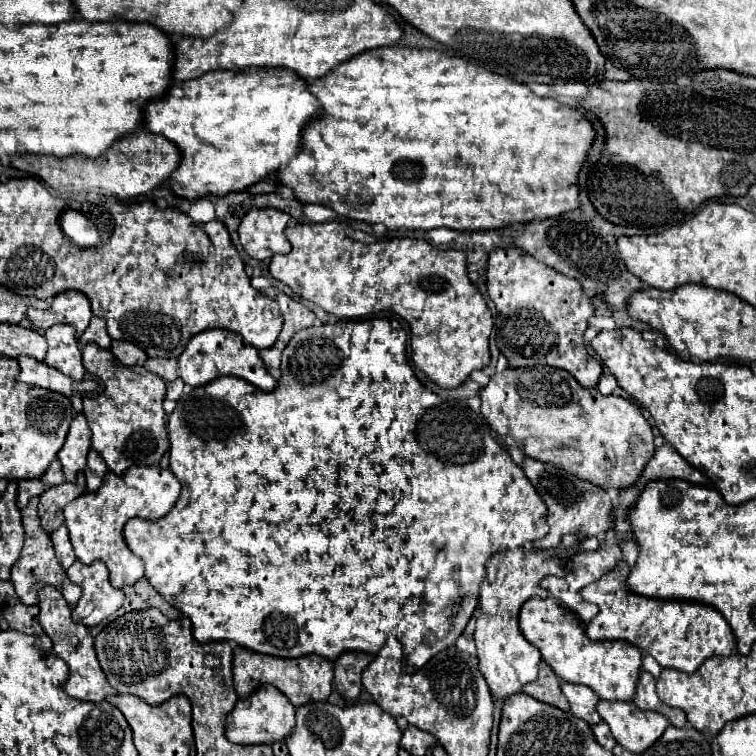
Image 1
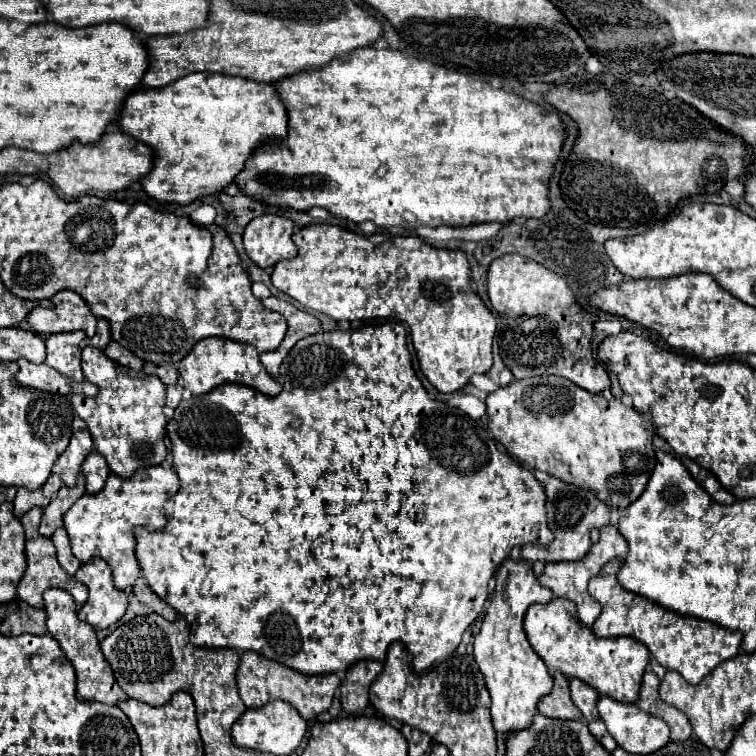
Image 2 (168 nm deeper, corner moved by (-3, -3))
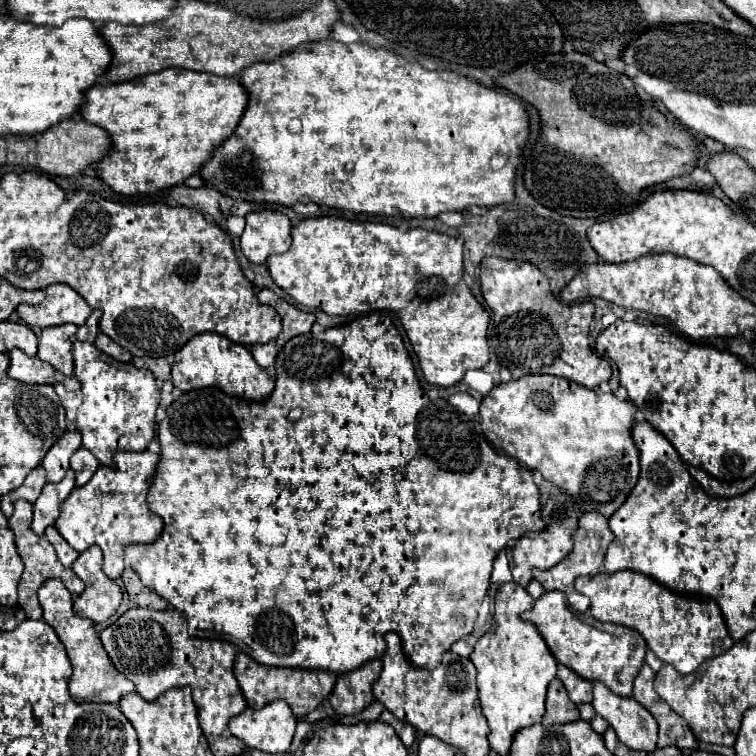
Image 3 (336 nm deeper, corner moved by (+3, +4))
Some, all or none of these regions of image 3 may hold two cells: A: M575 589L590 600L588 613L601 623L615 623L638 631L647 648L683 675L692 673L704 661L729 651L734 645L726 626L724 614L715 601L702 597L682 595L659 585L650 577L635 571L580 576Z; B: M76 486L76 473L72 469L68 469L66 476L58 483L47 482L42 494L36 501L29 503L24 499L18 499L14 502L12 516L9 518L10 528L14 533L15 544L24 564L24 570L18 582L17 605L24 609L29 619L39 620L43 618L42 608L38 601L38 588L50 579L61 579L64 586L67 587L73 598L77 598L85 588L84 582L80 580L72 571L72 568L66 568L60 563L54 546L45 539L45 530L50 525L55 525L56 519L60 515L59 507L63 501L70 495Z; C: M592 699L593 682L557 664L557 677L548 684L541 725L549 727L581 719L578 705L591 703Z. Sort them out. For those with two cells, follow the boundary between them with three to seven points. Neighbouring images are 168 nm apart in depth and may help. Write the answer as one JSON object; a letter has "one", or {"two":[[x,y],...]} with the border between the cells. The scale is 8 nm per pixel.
{"A":"one","B":{"two":[[33,504],[30,527],[37,534],[44,536]]},"C":{"two":[[558,676],[569,698],[577,706]]}}

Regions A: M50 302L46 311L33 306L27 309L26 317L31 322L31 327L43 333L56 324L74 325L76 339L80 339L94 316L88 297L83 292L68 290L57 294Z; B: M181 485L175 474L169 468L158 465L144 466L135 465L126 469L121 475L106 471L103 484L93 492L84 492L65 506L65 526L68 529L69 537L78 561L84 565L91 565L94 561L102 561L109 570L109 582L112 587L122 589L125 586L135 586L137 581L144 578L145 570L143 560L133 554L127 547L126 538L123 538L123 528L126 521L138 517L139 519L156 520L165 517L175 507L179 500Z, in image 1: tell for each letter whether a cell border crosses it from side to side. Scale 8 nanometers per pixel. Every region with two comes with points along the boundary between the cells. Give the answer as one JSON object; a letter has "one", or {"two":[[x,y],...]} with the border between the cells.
{"A":"one","B":"one"}

